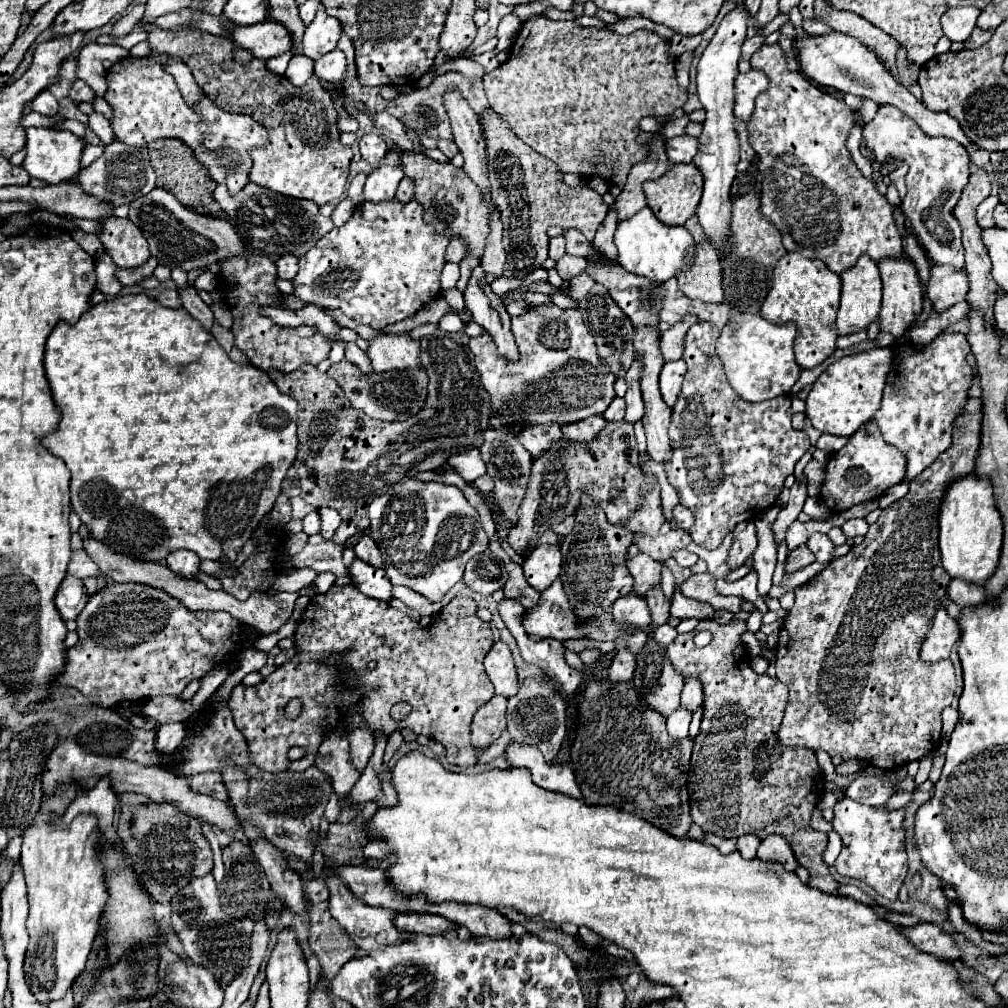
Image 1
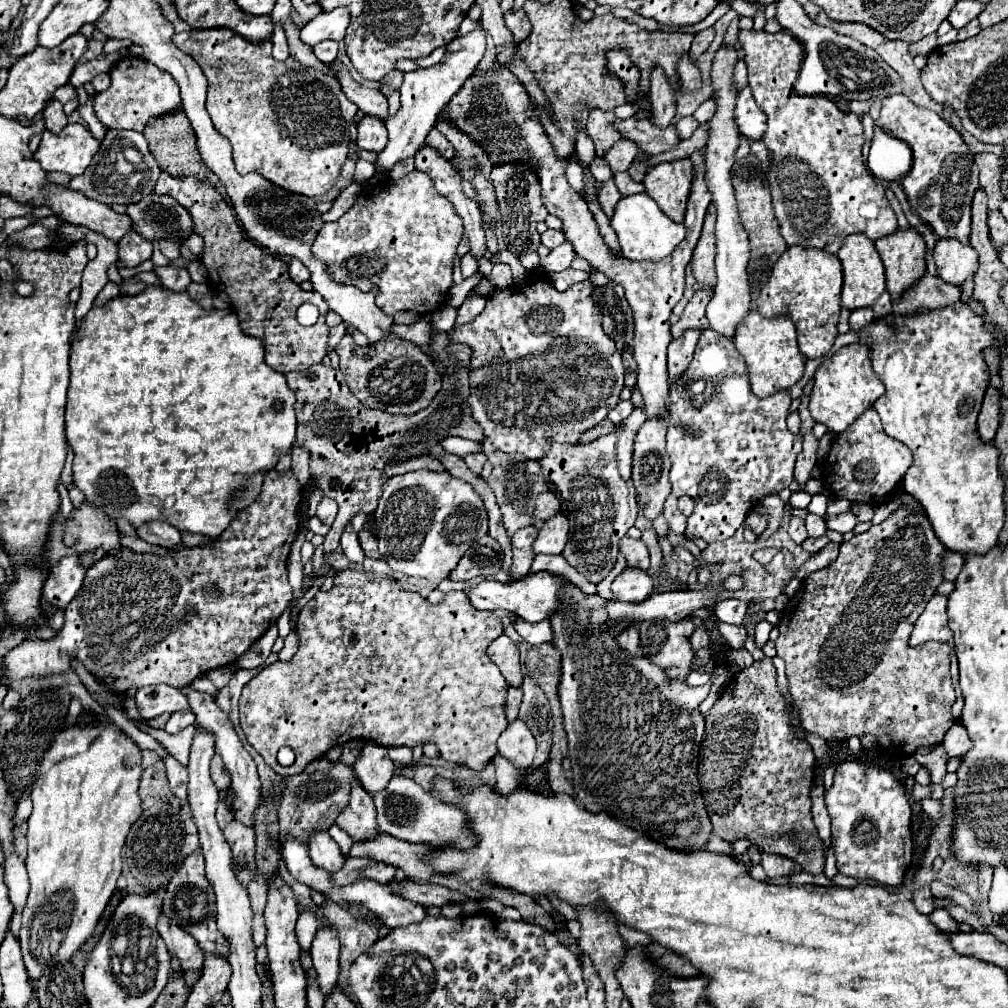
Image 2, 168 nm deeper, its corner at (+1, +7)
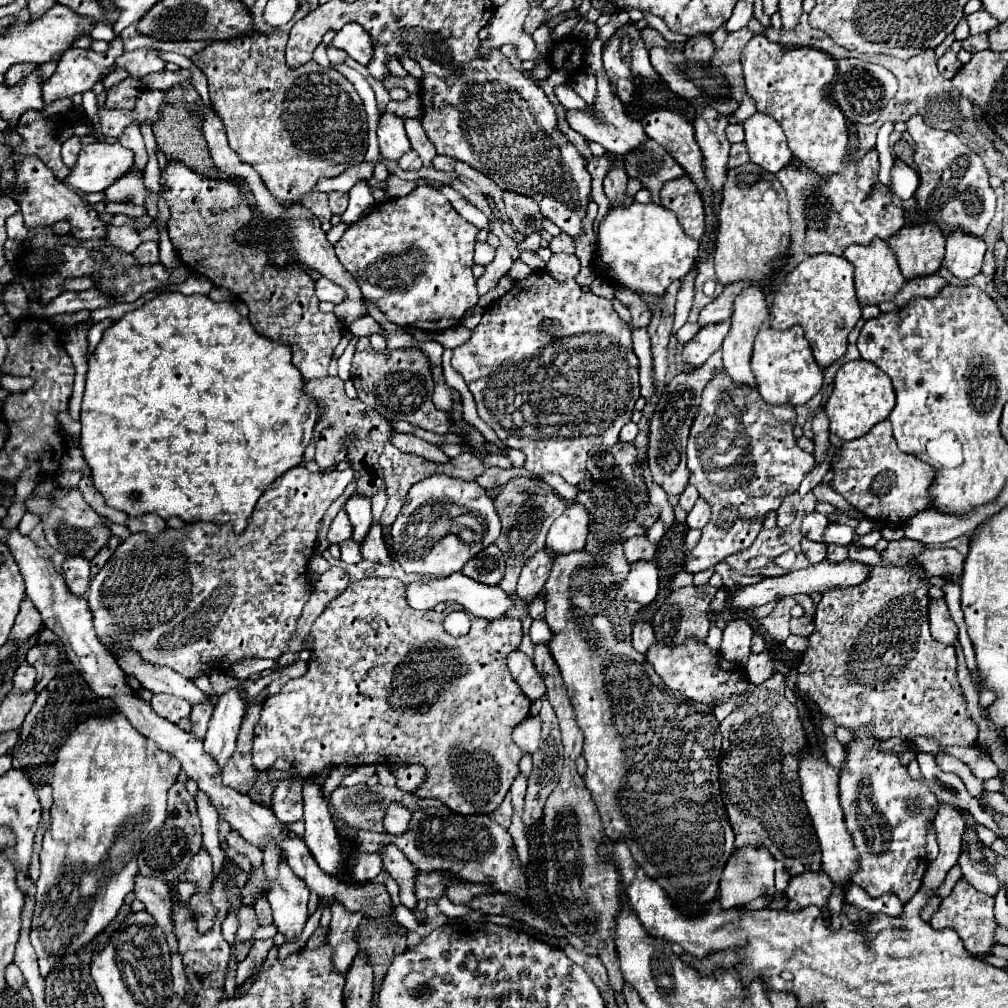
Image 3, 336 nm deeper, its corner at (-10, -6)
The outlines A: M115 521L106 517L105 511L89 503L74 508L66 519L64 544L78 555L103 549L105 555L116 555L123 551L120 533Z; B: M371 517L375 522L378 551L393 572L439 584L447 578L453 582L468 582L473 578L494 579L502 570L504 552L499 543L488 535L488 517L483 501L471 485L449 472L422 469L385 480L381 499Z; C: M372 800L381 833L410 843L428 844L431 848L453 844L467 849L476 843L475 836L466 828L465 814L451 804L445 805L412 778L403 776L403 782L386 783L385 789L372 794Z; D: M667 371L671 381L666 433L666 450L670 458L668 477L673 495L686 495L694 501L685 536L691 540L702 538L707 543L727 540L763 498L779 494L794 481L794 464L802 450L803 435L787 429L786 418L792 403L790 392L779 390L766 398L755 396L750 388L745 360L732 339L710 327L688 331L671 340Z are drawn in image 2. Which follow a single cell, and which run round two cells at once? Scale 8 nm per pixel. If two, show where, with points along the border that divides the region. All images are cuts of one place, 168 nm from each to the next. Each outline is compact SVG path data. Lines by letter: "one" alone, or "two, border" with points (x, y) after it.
A: one
B: two, border (487, 535), (483, 535), (468, 548), (450, 572), (449, 577)
C: one
D: two, border (701, 331), (690, 362), (681, 375), (671, 382)

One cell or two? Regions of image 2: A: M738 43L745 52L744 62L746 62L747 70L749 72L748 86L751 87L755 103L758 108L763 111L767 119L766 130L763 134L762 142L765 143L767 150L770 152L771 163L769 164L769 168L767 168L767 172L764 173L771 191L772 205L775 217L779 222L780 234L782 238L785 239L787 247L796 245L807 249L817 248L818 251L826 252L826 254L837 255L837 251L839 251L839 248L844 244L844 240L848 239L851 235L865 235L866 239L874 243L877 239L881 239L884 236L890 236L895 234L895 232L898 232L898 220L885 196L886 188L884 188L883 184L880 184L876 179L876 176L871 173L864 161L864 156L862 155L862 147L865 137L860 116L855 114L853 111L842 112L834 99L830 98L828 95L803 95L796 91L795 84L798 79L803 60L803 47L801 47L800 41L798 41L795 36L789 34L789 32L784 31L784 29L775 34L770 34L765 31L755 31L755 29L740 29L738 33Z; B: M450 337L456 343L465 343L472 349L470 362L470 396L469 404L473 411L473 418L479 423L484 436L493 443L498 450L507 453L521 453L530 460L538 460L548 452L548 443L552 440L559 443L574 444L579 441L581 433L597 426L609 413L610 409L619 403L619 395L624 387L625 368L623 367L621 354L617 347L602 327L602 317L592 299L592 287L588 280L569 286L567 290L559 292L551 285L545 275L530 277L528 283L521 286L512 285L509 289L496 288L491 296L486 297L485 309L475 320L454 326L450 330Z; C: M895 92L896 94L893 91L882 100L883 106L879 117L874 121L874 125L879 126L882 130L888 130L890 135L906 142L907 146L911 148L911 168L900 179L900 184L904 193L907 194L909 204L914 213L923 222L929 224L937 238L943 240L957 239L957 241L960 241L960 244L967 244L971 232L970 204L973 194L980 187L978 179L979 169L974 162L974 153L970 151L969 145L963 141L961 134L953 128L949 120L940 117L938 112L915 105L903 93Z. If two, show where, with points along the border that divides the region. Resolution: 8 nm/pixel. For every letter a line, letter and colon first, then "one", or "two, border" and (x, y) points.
A: one
B: one
C: one

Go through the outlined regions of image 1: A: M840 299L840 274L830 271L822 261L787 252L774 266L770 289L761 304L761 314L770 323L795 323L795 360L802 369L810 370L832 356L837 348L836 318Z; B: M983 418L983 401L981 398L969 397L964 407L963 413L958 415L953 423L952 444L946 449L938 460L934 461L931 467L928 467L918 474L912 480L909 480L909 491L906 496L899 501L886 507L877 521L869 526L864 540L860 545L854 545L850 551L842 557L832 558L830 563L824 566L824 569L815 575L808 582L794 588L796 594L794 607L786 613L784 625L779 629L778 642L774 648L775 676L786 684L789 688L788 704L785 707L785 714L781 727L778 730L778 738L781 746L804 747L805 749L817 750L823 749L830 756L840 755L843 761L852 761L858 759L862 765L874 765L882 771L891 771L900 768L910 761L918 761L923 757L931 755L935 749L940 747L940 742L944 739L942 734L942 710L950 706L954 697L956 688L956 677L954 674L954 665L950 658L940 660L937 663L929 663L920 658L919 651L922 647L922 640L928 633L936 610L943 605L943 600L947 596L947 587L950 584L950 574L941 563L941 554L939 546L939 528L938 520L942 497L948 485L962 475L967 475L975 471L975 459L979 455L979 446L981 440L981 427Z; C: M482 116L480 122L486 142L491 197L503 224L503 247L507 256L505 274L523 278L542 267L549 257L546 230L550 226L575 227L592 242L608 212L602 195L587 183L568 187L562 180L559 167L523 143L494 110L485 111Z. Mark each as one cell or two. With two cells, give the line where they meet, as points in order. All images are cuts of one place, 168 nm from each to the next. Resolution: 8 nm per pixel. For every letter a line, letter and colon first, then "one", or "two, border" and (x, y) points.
A: one
B: one
C: one

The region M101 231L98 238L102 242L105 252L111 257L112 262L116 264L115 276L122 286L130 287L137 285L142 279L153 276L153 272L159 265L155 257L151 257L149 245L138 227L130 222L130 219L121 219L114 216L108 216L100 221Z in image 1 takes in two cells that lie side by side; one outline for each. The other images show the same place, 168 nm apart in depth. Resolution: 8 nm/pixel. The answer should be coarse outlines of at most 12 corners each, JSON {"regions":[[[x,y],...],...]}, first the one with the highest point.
{"regions":[[[108,216],[98,238],[117,268],[151,257],[130,219]],[[155,257],[139,267],[116,268],[122,286],[137,285],[153,276],[159,265]]]}

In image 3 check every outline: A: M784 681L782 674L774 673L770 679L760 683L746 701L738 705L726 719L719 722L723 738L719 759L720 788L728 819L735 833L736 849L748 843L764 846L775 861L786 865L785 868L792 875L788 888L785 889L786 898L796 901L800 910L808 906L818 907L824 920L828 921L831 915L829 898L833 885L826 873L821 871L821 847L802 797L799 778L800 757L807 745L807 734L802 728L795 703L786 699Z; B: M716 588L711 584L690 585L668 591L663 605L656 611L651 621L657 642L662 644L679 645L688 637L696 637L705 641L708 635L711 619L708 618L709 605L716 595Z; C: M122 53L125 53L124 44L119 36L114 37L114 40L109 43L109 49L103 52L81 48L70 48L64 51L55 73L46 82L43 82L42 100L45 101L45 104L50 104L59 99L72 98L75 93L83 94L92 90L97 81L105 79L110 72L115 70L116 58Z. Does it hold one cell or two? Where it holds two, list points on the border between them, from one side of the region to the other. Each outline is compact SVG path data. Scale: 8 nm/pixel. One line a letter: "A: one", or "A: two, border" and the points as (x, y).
A: two, border (820, 870), (807, 871), (792, 876)
B: one
C: one

